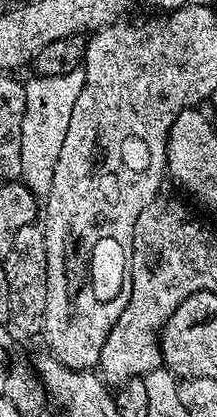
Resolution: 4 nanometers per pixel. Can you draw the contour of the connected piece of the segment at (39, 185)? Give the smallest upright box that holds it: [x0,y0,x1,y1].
[20,75,76,194]

